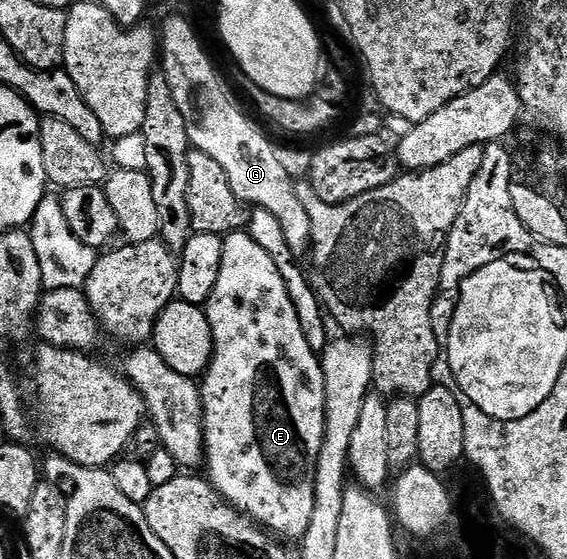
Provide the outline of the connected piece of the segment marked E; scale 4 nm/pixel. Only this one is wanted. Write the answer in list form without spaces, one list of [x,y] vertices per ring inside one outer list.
[[[248,231],[231,232],[223,239],[223,262],[219,266],[219,282],[215,282],[215,290],[211,290],[211,298],[203,306],[205,317],[209,320],[213,335],[213,357],[200,381],[201,417],[205,420],[205,458],[203,461],[207,479],[214,491],[225,500],[230,507],[241,512],[242,515],[253,520],[254,523],[268,530],[274,537],[284,538],[286,541],[297,542],[305,535],[307,526],[311,524],[311,510],[315,504],[315,470],[321,443],[325,437],[325,383],[323,370],[318,353],[308,344],[299,324],[299,316],[291,298],[288,297],[287,286],[283,277],[276,269],[271,255],[267,254],[250,236]]]

